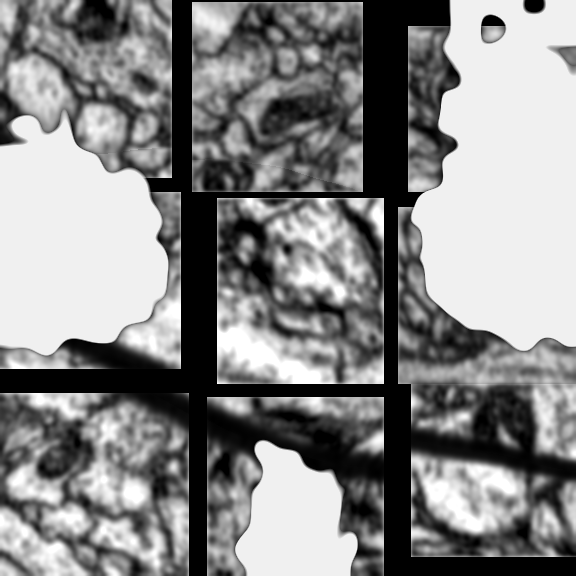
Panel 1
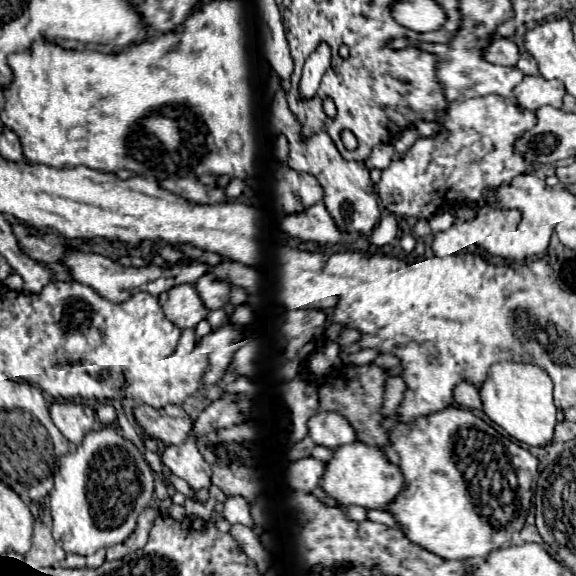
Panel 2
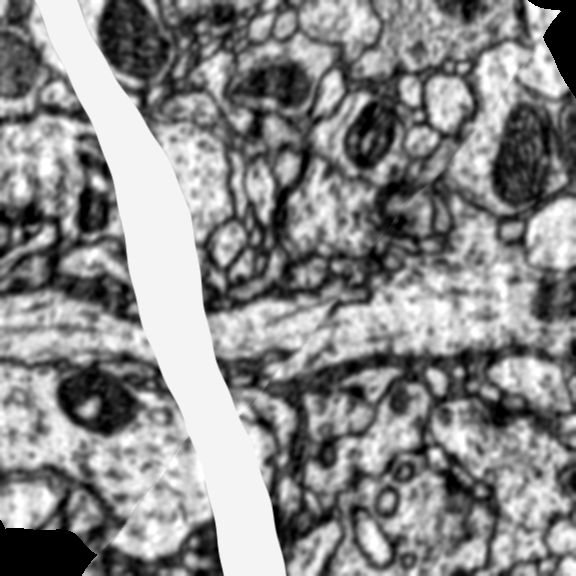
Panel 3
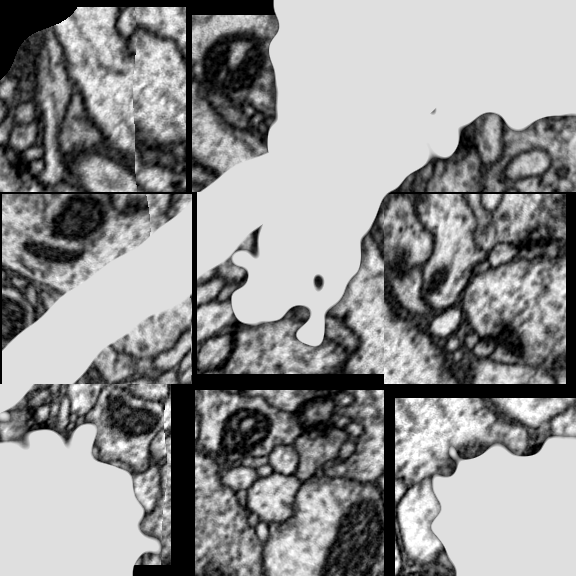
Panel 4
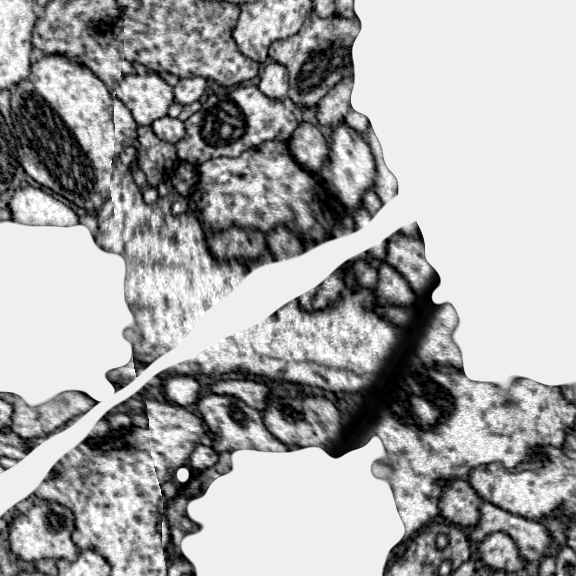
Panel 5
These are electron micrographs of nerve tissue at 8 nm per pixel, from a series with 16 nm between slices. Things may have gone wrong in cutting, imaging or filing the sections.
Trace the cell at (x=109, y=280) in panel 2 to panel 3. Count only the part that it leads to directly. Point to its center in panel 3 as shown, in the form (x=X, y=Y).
(x=107, y=257)

